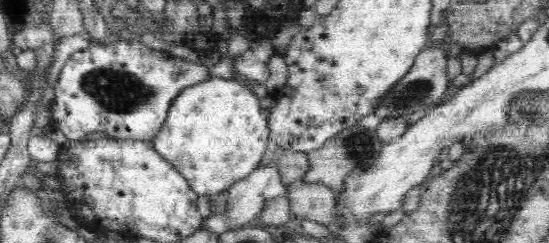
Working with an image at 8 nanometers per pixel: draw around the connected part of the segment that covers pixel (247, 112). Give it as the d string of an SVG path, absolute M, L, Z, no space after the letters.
M213 76L201 84L182 89L171 102L161 129L152 140L155 151L163 156L174 169L185 176L191 189L200 196L210 196L228 190L235 181L247 177L247 174L259 167L269 138L267 116L263 114L259 97L238 80Z

